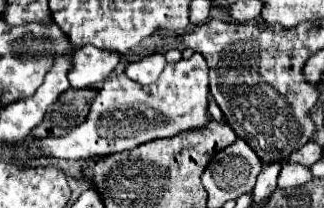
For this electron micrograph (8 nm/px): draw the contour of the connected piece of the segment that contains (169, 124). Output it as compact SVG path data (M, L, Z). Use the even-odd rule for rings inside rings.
M192 54L192 58L188 60L180 60L176 64L166 64L166 68L162 70L158 82L154 84L138 84L134 80L130 80L126 74L108 78L96 100L92 102L90 114L86 118L84 124L80 124L78 128L74 128L74 132L62 136L62 138L42 138L42 140L34 140L30 144L28 150L20 152L20 158L28 158L28 156L56 156L56 158L70 158L70 160L98 160L102 156L110 156L114 152L122 152L122 150L132 150L144 142L156 140L156 138L168 138L168 136L176 136L182 130L190 130L190 128L200 128L208 122L208 66L206 60L202 58L202 54Z

